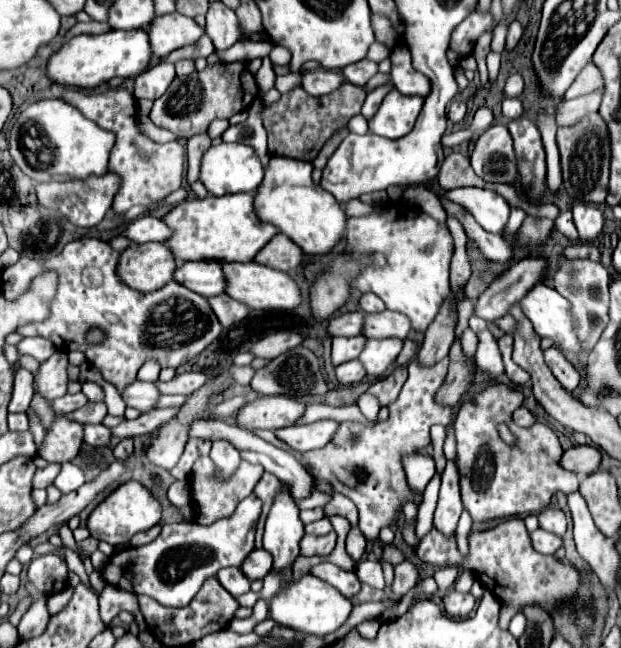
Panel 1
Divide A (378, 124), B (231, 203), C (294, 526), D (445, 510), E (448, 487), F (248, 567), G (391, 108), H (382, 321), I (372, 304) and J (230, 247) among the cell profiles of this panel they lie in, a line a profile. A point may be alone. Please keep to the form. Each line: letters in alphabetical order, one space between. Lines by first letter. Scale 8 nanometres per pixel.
A G
B J
C
D E
F
H
I

